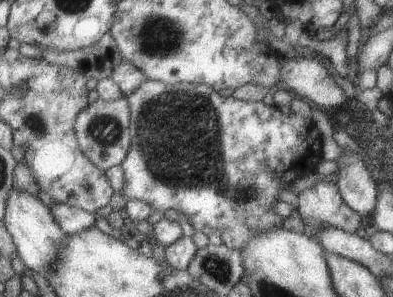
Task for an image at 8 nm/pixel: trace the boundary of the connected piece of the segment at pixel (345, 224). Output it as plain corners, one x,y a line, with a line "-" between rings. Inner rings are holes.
320,180
311,187
297,193
297,213
303,222
303,234
315,240
315,235
325,229
333,227
348,233
354,233
361,227
361,215
353,212
341,199
335,183

